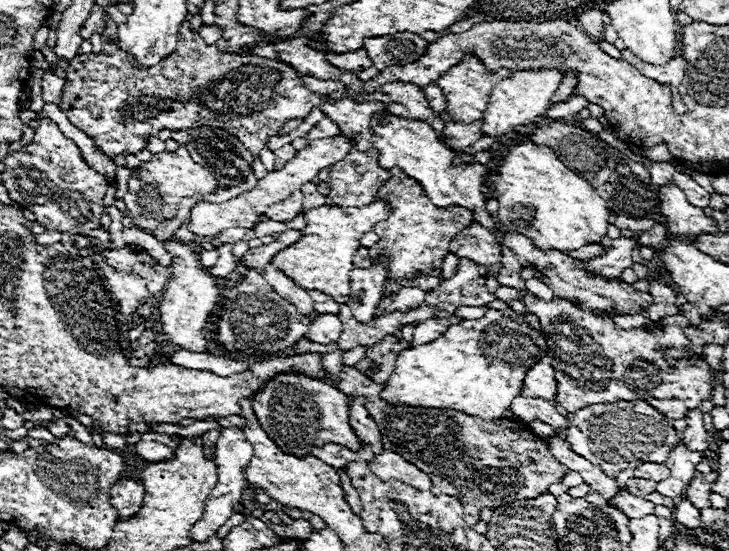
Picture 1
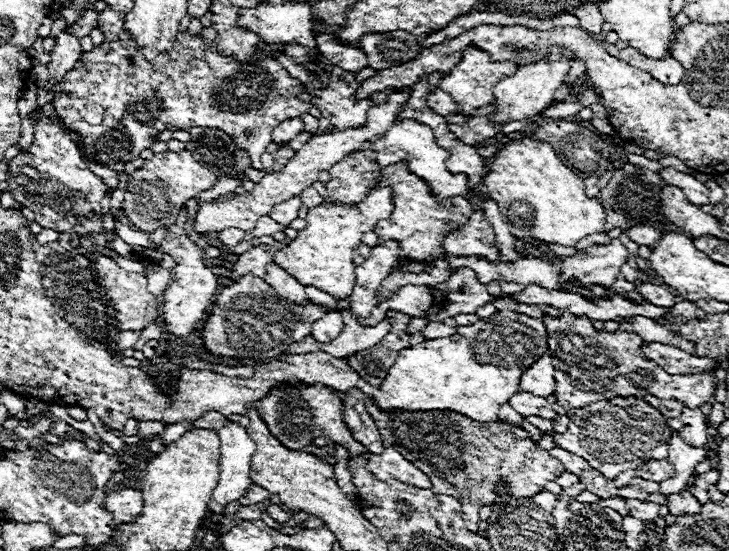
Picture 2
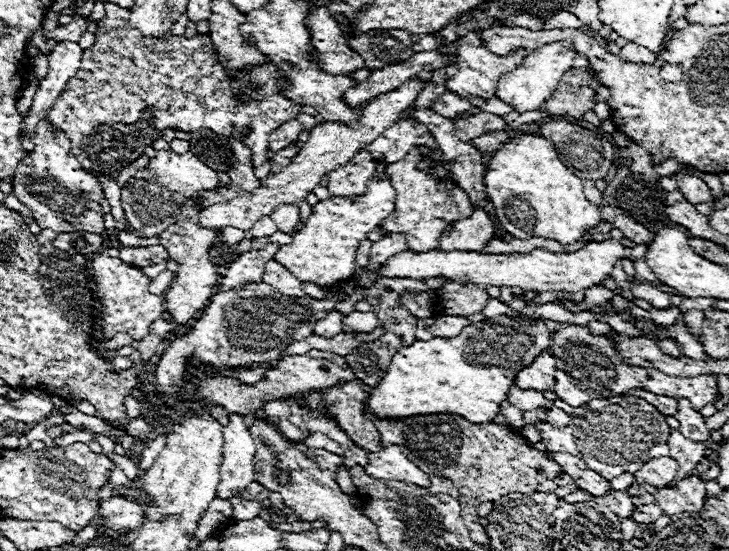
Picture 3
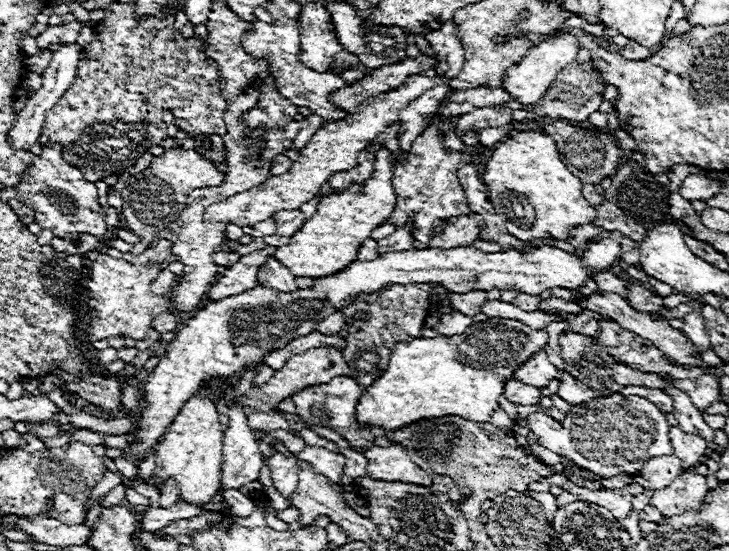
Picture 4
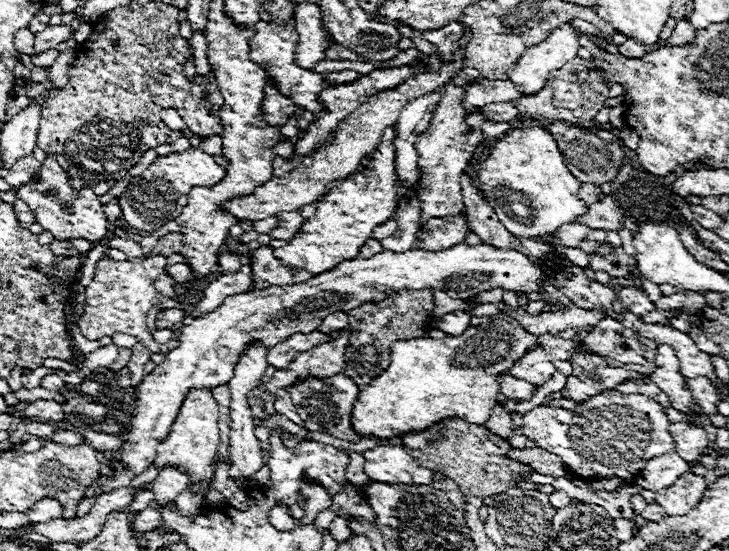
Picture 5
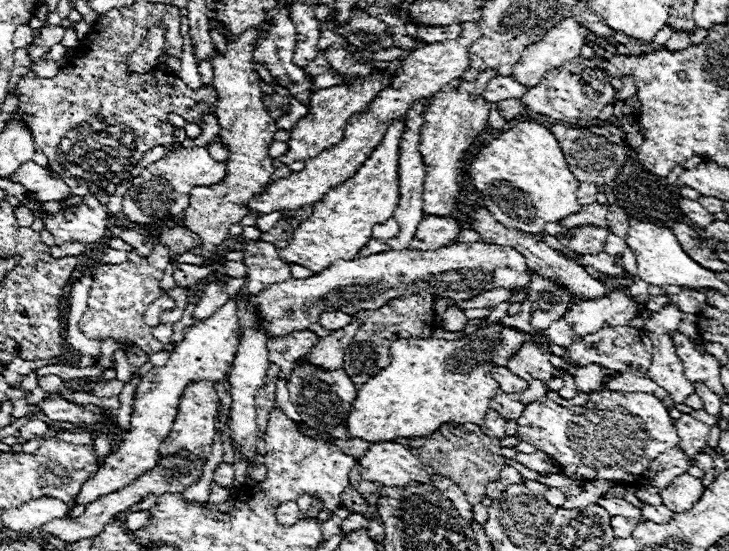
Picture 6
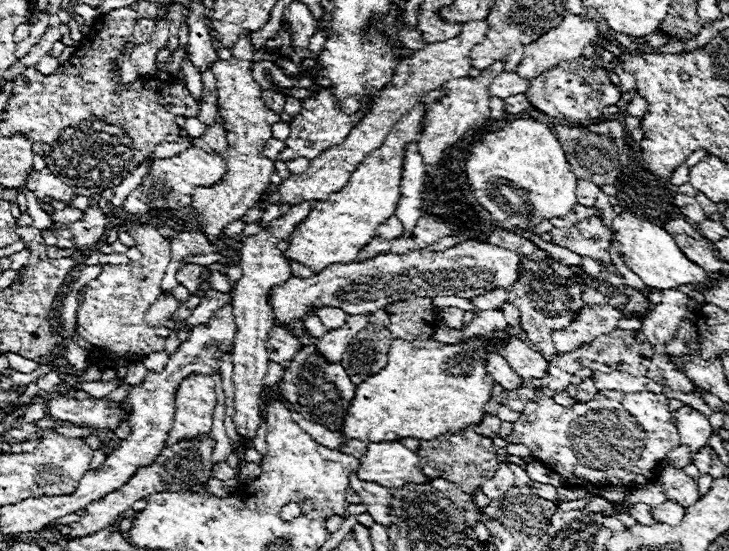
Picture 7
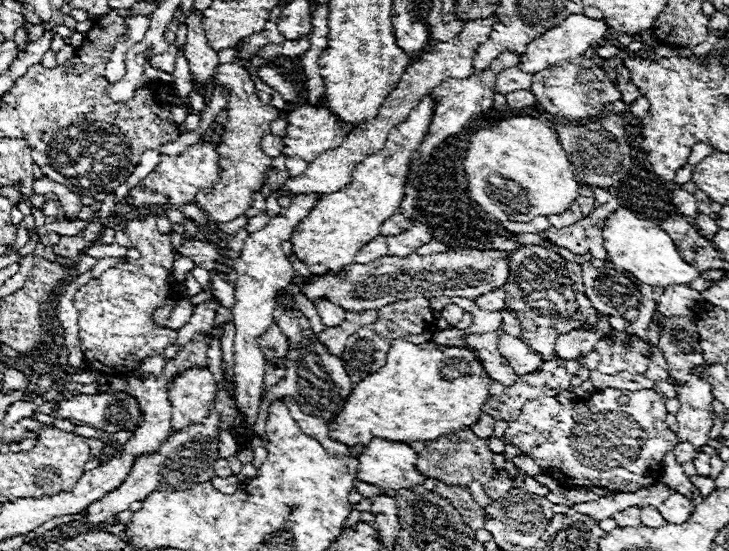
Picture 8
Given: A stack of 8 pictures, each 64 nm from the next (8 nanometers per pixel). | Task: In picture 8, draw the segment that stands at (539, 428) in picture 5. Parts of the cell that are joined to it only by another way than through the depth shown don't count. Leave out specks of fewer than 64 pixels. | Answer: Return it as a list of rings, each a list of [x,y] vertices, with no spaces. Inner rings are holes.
[[[604,388],[594,392],[592,398],[572,404],[560,404],[556,398],[550,396],[538,396],[524,404],[518,420],[508,424],[502,442],[518,446],[562,486],[598,486],[616,492],[636,492],[644,486],[652,486],[658,482],[660,462],[664,454],[678,444],[678,436],[668,428],[666,416],[668,410],[664,406],[664,396],[654,390],[626,392]]]

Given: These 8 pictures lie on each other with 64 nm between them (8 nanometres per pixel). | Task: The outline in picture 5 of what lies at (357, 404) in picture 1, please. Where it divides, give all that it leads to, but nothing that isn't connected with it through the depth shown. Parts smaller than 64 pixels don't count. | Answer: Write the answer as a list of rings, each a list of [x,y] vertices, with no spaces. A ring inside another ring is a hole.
[[[336,374],[336,376],[326,378],[326,380],[310,380],[308,378],[300,384],[294,384],[288,392],[290,392],[292,402],[294,402],[298,414],[304,420],[304,426],[308,430],[326,432],[326,434],[332,434],[332,436],[346,440],[346,442],[360,442],[362,440],[362,436],[358,432],[354,432],[354,428],[350,424],[352,406],[358,400],[360,388],[346,374]]]

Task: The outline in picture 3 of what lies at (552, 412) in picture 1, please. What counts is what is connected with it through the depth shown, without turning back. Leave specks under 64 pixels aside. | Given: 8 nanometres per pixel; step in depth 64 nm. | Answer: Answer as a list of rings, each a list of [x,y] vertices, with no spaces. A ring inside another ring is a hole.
[[[518,386],[510,388],[508,402],[512,406],[516,406],[518,410],[522,410],[522,412],[528,412],[528,410],[546,410],[546,406],[544,406],[546,398],[540,392],[536,394],[534,390],[522,390]]]

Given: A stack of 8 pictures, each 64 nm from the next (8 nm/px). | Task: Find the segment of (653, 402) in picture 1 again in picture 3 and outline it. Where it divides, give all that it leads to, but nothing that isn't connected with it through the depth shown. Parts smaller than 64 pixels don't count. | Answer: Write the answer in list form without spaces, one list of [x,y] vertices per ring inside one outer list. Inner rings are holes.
[[[634,390],[634,392],[630,392],[630,394],[636,396],[636,398],[648,400],[648,402],[650,402],[652,406],[656,406],[658,412],[664,414],[664,416],[676,416],[676,414],[678,414],[678,404],[676,404],[674,398],[666,398],[666,396],[658,396],[658,394],[650,394],[650,392],[644,392],[644,394],[642,394],[642,390]]]

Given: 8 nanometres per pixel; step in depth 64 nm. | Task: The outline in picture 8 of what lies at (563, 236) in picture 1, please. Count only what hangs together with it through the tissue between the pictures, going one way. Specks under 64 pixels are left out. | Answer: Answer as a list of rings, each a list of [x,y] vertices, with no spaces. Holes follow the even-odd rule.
[[[512,116],[474,132],[466,150],[464,171],[470,198],[500,222],[530,222],[536,216],[564,214],[578,198],[572,164],[556,132],[532,116]]]

